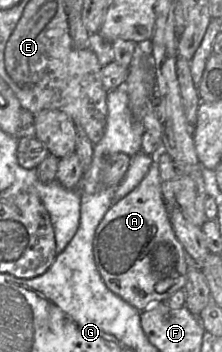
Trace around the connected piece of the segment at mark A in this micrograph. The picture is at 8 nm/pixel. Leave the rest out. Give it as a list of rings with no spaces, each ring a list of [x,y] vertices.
[[[151,102],[143,118],[143,125],[158,142],[158,150],[150,154],[152,164],[139,185],[109,208],[97,227],[93,241],[94,260],[103,282],[110,291],[140,312],[155,303],[165,302],[176,291],[183,289],[187,282],[188,271],[187,253],[175,235],[162,194],[159,165],[162,124],[151,109]]]

